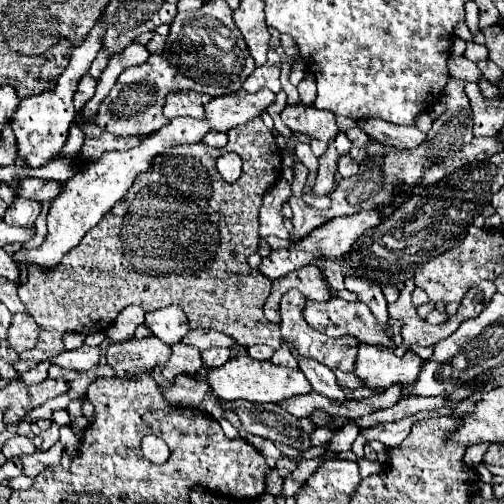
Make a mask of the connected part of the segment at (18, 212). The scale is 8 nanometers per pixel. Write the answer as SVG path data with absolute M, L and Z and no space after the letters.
M16 196L6 210L4 222L10 226L34 226L34 220L40 214L40 208L42 208L40 202Z

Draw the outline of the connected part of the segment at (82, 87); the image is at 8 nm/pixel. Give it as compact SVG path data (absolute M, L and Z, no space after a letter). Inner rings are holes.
M84 74L78 82L78 90L74 94L74 108L76 110L82 110L82 106L94 96L94 90L96 90L96 80L90 76L90 74Z

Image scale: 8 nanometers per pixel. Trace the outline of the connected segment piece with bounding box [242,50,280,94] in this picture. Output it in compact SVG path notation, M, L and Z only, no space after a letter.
M268 50L268 62L264 66L258 66L246 82L242 82L242 88L246 92L256 92L258 88L270 88L274 94L280 92L280 56L274 50Z

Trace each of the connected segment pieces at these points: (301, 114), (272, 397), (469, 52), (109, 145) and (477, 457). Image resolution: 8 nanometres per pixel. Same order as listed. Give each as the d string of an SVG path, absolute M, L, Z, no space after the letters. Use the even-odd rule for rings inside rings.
M286 106L282 110L282 120L292 132L308 134L310 138L330 144L340 132L336 126L336 116L330 110L316 110L312 106Z
M238 354L236 358L230 358L224 366L210 368L208 382L214 390L214 394L222 400L248 400L248 402L280 402L292 396L302 396L312 390L310 382L298 368L284 368L276 366L270 360L254 360L248 354Z
M468 42L464 56L472 62L480 62L488 58L488 46L486 44L476 44L476 42Z
M92 120L90 122L80 122L82 130L86 134L84 138L84 146L82 146L82 156L80 160L84 162L92 162L102 156L102 152L112 150L129 150L133 148L133 144L138 144L138 138L116 138L110 132L100 130ZM130 144L130 146L124 146Z
M474 444L474 446L470 446L470 448L466 450L466 454L464 454L464 462L474 464L474 466L480 464L486 450L488 450L488 444Z

